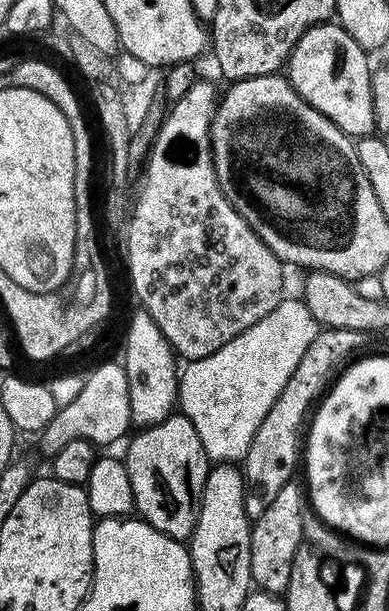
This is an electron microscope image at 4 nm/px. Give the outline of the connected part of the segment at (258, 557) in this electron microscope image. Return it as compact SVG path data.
M290 483L282 487L282 491L274 495L270 507L266 507L266 511L262 511L262 515L251 522L250 571L253 586L257 590L277 595L283 595L288 590L294 555L305 540L304 505L306 509L306 497L301 486L299 489L296 483Z

